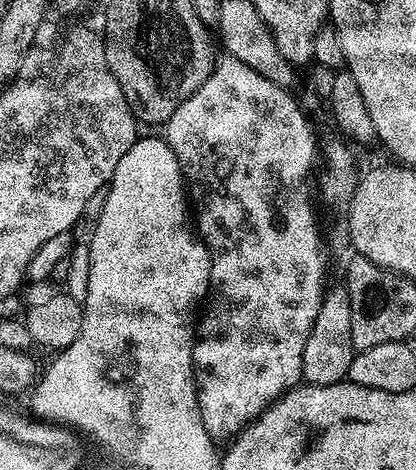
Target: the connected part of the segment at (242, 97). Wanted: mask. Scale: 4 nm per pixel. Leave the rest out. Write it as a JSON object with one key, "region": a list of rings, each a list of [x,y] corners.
{"region":[[[224,55],[211,69],[211,77],[190,98],[181,102],[177,110],[173,110],[165,125],[166,142],[173,154],[177,154],[177,162],[183,171],[185,187],[193,205],[194,227],[209,250],[211,259],[211,290],[197,324],[195,385],[199,388],[201,422],[205,422],[205,430],[209,430],[211,439],[216,442],[227,442],[238,436],[266,408],[270,408],[303,380],[301,358],[305,354],[305,342],[309,342],[309,330],[313,330],[313,322],[317,322],[325,295],[323,283],[327,280],[327,256],[323,253],[323,236],[319,233],[319,220],[315,217],[315,204],[311,201],[311,171],[315,168],[315,159],[320,159],[321,144],[315,141],[315,132],[302,106],[291,95],[288,89],[269,82],[269,78],[261,78],[257,70],[249,70],[245,62]]]}

